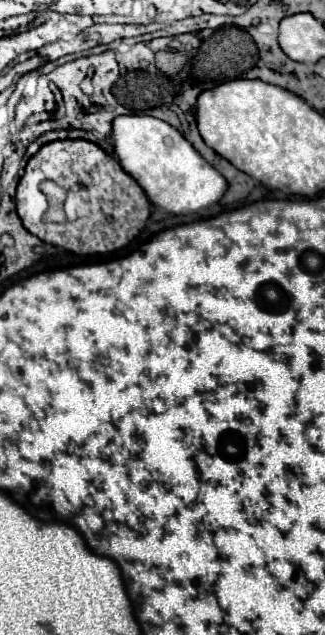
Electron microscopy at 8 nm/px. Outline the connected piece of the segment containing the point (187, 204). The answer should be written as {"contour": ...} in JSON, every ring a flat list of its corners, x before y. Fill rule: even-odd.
{"contour":[[117,116,113,122,115,156,139,182,149,200,177,216,189,216,217,204,227,192,227,180,219,174,171,124,153,116]]}

